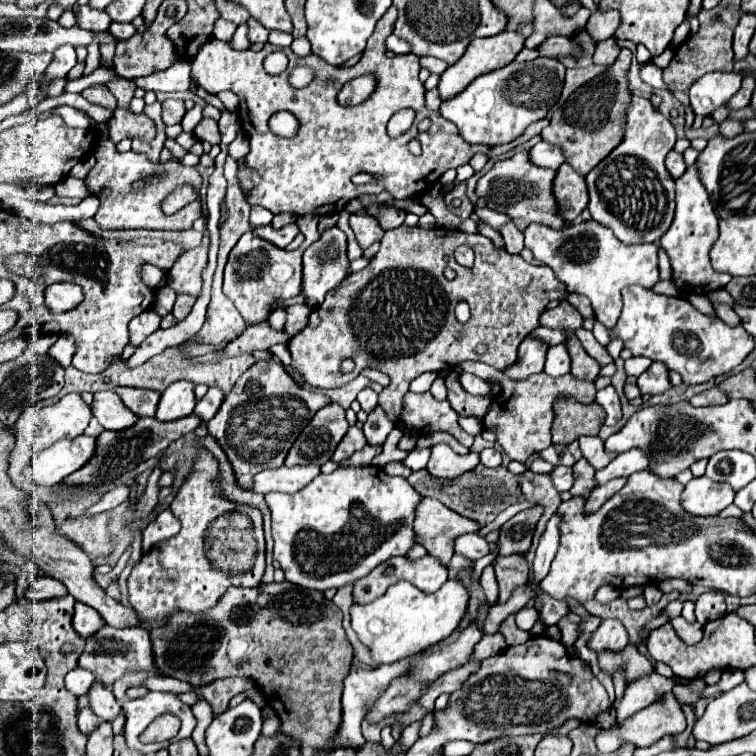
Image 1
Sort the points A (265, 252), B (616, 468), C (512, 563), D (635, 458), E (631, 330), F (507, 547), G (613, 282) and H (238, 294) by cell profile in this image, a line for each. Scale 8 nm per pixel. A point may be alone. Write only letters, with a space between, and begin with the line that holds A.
A H
B D
C
E
F
G

